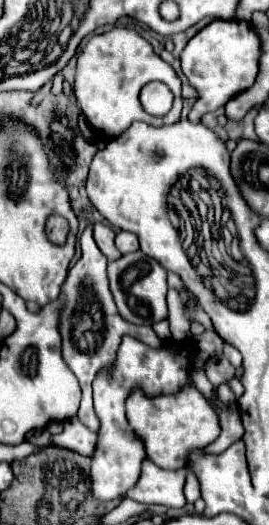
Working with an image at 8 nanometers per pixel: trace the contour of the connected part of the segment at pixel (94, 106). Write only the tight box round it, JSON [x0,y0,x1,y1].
[74,29,182,137]

